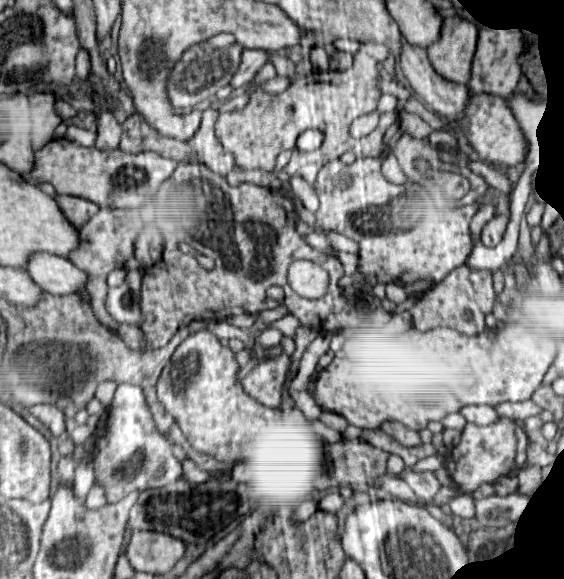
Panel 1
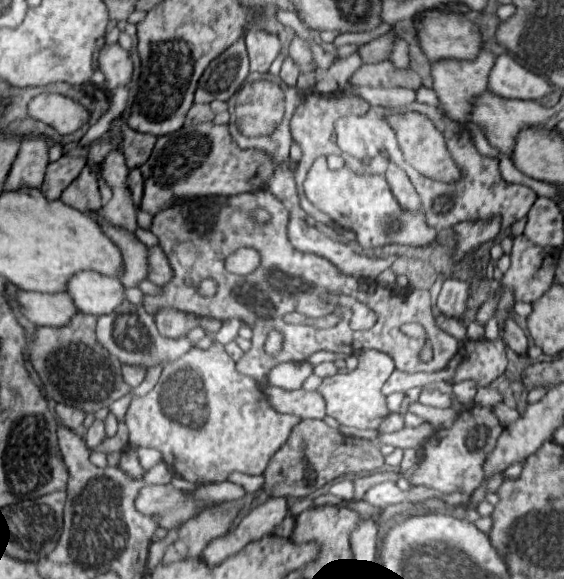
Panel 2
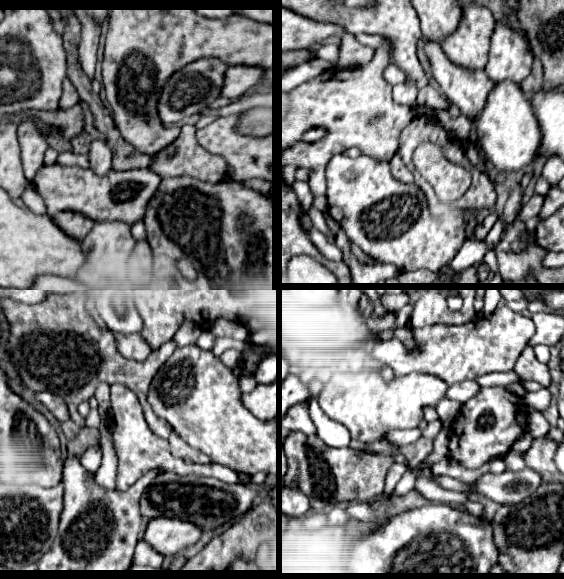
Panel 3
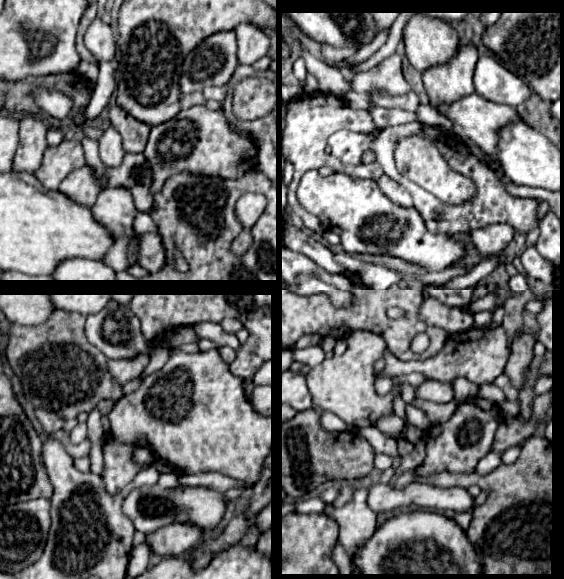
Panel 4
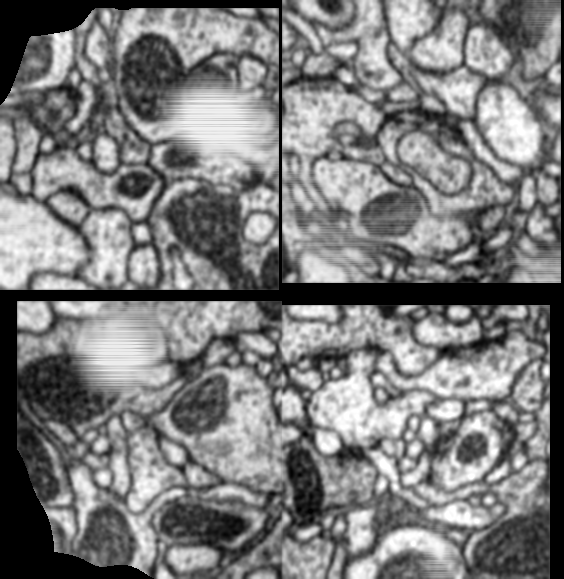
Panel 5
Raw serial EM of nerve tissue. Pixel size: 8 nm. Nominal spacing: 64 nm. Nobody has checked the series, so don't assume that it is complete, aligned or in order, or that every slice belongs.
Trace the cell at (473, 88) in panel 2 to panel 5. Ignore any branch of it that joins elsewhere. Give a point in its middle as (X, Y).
(442, 50)

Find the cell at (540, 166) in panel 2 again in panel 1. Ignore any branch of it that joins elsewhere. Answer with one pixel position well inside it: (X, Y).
(486, 123)

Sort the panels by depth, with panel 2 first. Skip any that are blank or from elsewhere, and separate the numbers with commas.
2, 4, 5, 3, 1

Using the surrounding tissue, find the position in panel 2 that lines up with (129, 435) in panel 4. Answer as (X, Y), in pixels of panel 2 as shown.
(143, 434)

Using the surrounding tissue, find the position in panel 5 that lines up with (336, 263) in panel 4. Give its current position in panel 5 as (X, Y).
(347, 246)

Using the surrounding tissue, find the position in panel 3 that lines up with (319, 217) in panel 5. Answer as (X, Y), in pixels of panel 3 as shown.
(319, 218)

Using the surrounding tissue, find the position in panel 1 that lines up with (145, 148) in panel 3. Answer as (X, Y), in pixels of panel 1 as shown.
(160, 132)

